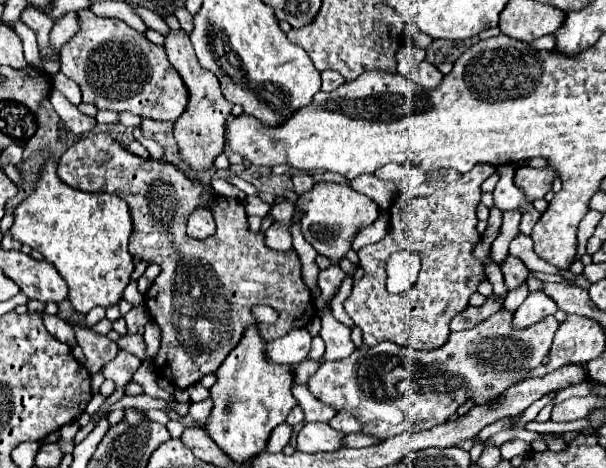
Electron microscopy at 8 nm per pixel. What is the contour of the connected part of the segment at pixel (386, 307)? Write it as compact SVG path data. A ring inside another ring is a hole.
M408 162L401 166L405 166L405 176L397 182L399 194L390 209L389 234L381 242L363 246L357 252L359 266L361 266L361 280L353 284L351 296L345 300L345 312L363 330L365 346L377 346L383 340L391 340L395 344L401 344L413 350L423 350L423 348L433 350L445 344L451 332L449 320L467 306L467 300L477 290L479 280L485 278L483 266L479 260L473 258L471 250L481 240L479 232L475 230L475 224L477 224L475 208L481 202L481 182L495 172L495 166L477 164L473 170L465 174L457 170L437 170L437 172L429 172L422 183L419 182L422 172L418 168ZM399 250L413 250L415 254L419 254L421 272L419 272L419 280L407 292L389 294L385 288L385 264L387 264L387 256Z

